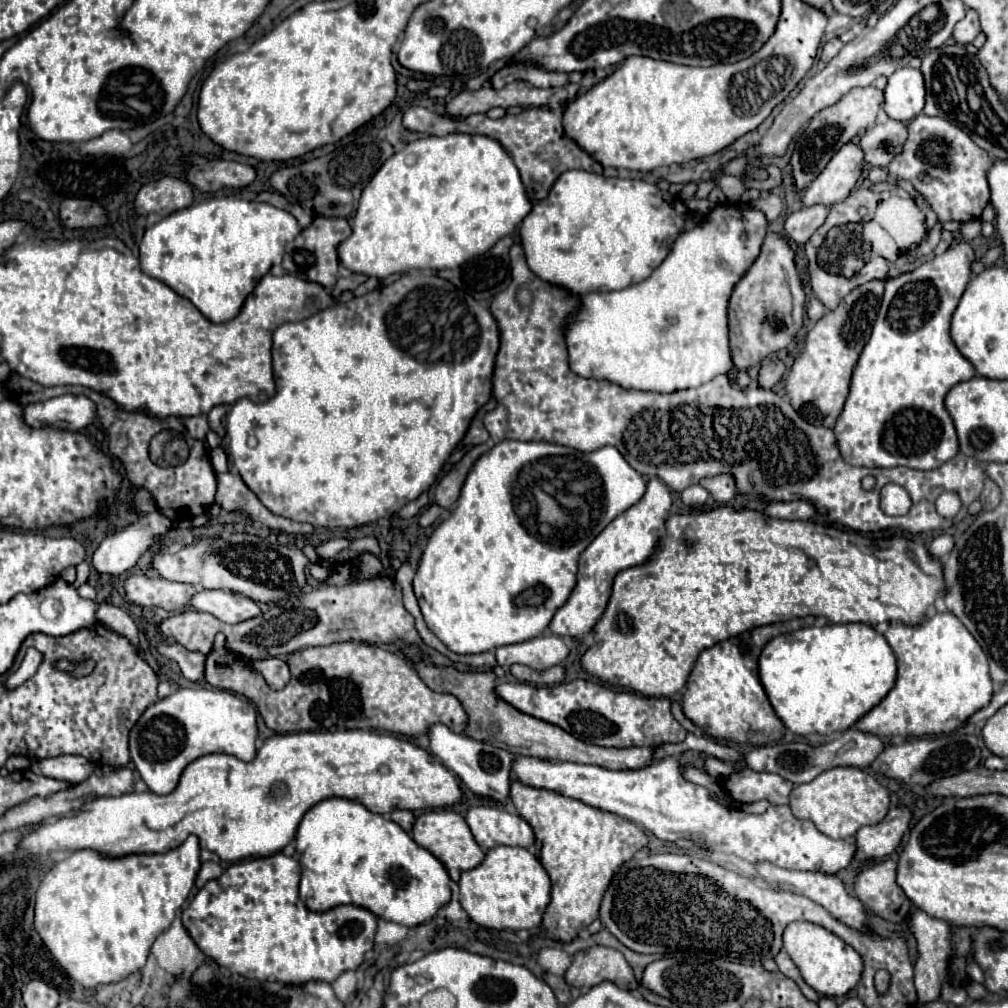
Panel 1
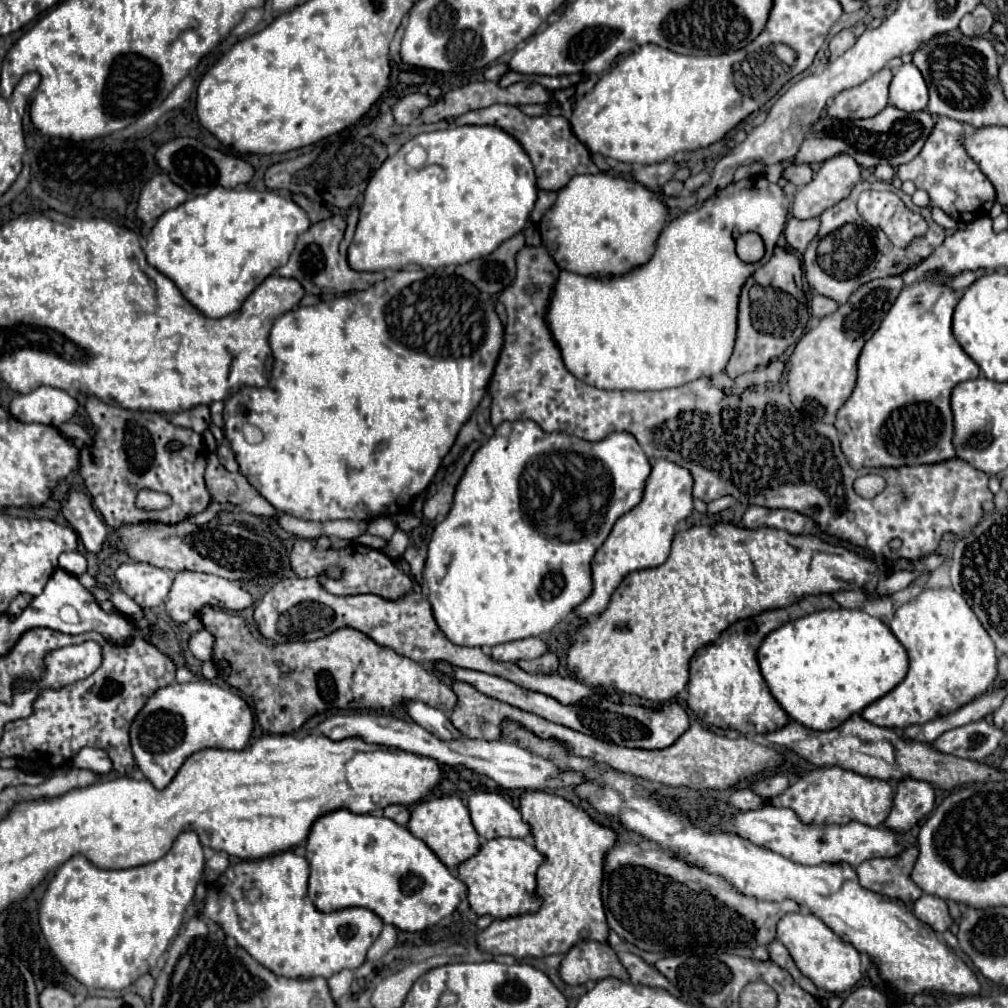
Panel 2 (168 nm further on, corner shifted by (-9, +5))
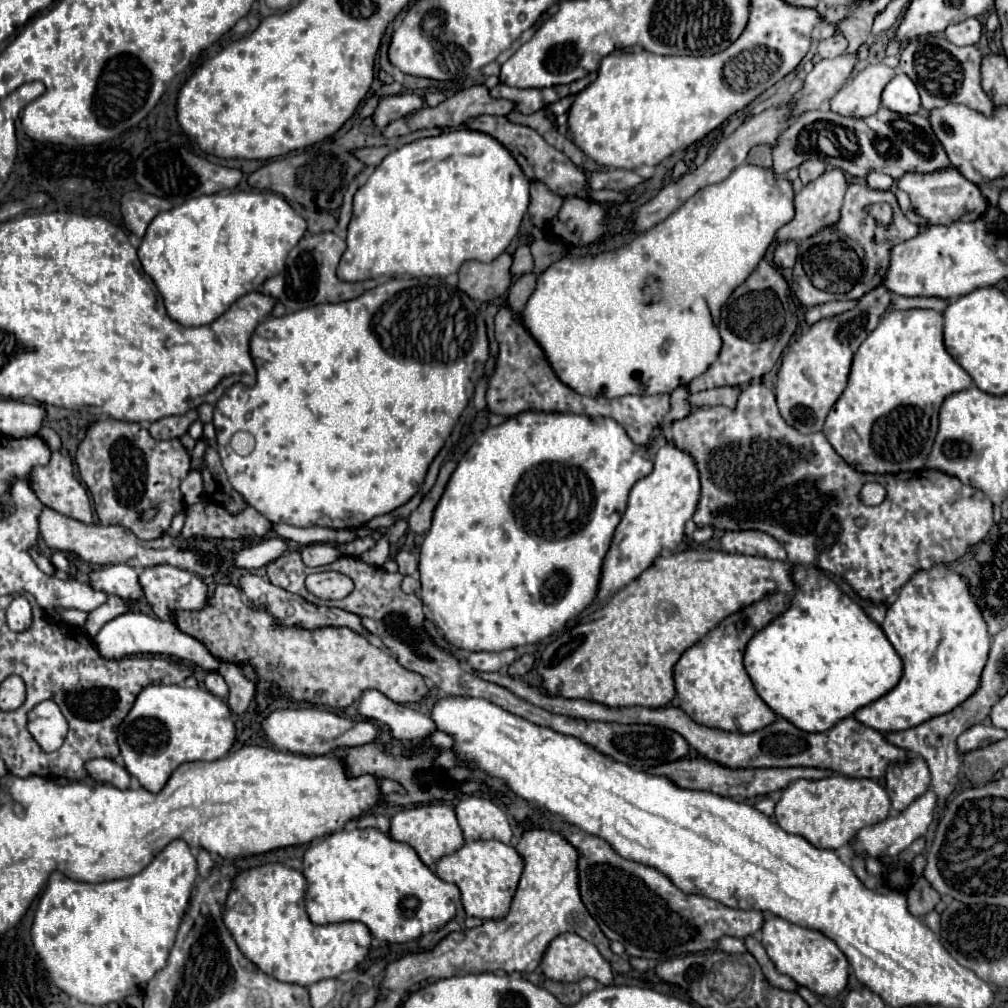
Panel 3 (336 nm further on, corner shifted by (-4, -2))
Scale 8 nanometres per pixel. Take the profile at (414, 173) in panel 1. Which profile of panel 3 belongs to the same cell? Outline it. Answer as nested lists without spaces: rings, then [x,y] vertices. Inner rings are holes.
[[[461,128],[446,129],[434,138],[422,138],[422,140],[404,144],[402,148],[392,150],[382,160],[382,164],[370,174],[368,182],[354,196],[354,214],[352,214],[352,222],[348,226],[346,252],[338,266],[338,278],[348,280],[348,282],[360,282],[360,280],[378,278],[378,276],[400,276],[400,274],[404,274],[404,276],[448,276],[448,274],[458,272],[458,268],[468,260],[490,262],[490,260],[498,258],[510,246],[514,236],[518,234],[518,228],[522,224],[522,218],[524,218],[528,202],[530,202],[528,188],[530,188],[530,182],[526,180],[518,162],[510,156],[510,152],[502,144],[498,144],[498,140],[494,140],[492,136],[486,136],[484,132]]]

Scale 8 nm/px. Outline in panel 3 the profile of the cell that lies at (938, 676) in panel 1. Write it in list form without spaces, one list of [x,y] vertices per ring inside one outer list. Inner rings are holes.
[[[940,564],[934,566],[930,572],[914,574],[902,586],[898,600],[888,606],[882,630],[902,658],[904,674],[894,690],[854,714],[854,718],[864,726],[870,726],[882,734],[914,728],[914,724],[922,724],[922,720],[930,720],[954,710],[958,704],[962,704],[962,700],[966,700],[966,696],[974,694],[974,688],[978,688],[978,680],[982,668],[986,666],[986,656],[990,650],[990,636],[986,632],[986,624],[978,606],[972,602],[968,584],[962,580],[960,574],[954,574],[950,566]]]

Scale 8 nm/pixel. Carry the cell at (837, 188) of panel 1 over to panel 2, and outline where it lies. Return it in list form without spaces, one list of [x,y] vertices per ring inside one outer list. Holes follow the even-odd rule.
[[[835,155],[825,161],[813,181],[795,193],[791,215],[795,219],[819,217],[825,209],[845,199],[861,179],[861,167],[853,157]]]

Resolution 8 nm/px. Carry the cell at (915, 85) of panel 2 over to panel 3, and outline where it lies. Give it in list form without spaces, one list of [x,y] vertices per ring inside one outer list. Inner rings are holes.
[[[898,72],[882,92],[882,106],[898,114],[916,114],[920,112],[920,96],[916,84],[904,74]]]

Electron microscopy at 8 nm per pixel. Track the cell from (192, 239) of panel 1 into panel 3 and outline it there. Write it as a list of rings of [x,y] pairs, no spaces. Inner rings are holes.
[[[220,192],[198,196],[178,208],[160,212],[142,238],[138,258],[144,272],[154,280],[162,294],[168,314],[182,326],[206,326],[222,316],[238,298],[260,290],[258,286],[282,272],[288,252],[298,244],[304,232],[304,218],[274,192]]]

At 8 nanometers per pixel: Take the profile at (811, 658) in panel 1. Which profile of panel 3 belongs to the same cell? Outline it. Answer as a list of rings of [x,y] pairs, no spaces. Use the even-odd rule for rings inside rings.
[[[794,566],[792,580],[798,590],[786,614],[772,620],[746,646],[744,666],[758,696],[782,718],[804,732],[826,732],[838,720],[852,716],[858,708],[878,700],[902,676],[902,660],[882,628],[868,618],[864,608],[848,598],[826,574],[814,566]]]

